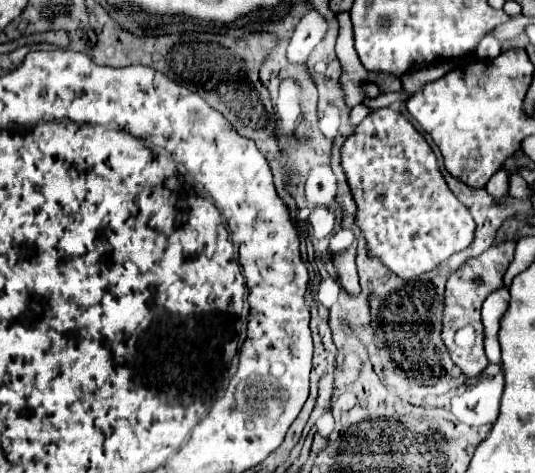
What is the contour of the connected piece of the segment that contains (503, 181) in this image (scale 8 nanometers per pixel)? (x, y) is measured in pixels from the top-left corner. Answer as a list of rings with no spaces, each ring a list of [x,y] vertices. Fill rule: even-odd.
[[[500,169],[500,171],[496,171],[496,173],[490,177],[490,181],[488,181],[488,185],[486,185],[486,191],[488,191],[496,201],[502,201],[502,199],[508,195],[510,175],[512,175],[512,171]]]

